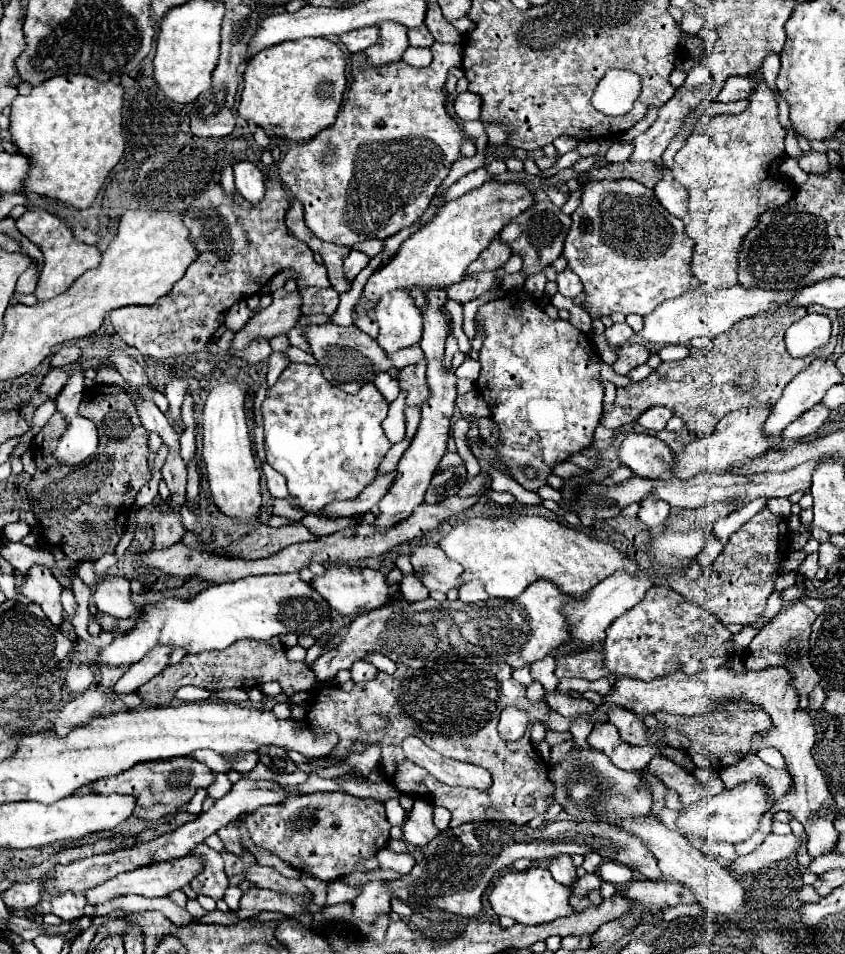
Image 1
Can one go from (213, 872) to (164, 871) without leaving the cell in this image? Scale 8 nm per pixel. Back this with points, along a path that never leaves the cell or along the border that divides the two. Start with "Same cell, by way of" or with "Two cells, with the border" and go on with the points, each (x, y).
Two cells, with the border (189, 885), (191, 880), (197, 874), (200, 874), (205, 867), (205, 861), (200, 855), (190, 855)

